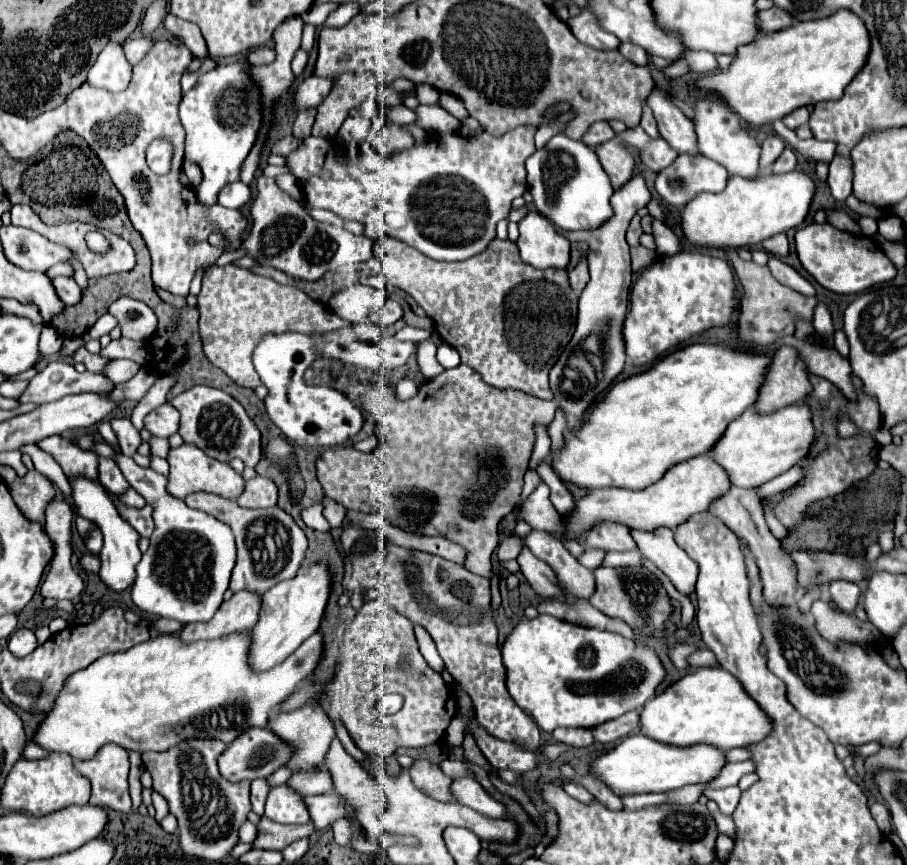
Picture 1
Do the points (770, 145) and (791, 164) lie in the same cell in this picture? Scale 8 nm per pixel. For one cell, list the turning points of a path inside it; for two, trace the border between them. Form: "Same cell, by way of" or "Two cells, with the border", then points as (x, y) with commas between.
Two cells, with the border (769, 172), (770, 167), (772, 167), (772, 165), (775, 163), (775, 160), (777, 160), (777, 158), (781, 156), (783, 150), (787, 146)

